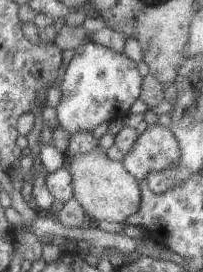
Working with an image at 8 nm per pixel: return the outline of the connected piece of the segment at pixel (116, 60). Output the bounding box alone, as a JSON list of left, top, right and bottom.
[56,42,143,137]

